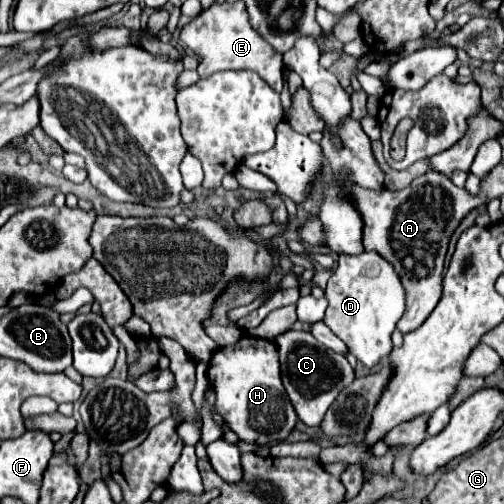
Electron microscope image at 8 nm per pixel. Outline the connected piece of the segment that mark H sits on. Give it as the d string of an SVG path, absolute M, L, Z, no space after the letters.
M244 334L234 346L218 348L208 364L208 380L216 394L216 412L222 414L242 442L258 446L280 442L298 422L282 386L278 348L270 340Z

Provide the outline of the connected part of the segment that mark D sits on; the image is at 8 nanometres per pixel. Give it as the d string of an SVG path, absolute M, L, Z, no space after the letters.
M376 252L362 254L340 254L338 268L328 280L326 298L330 302L324 324L346 342L350 354L354 354L366 368L374 368L382 358L390 356L392 340L390 334L396 328L396 322L404 314L404 290L398 282L398 274L388 262L382 260Z

